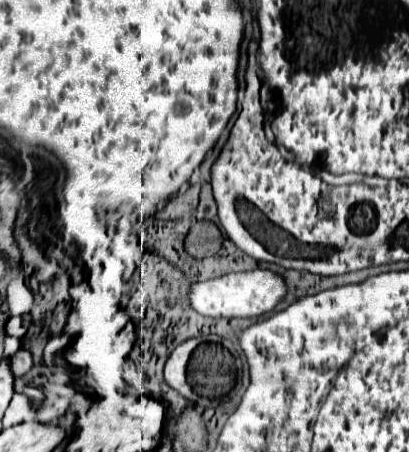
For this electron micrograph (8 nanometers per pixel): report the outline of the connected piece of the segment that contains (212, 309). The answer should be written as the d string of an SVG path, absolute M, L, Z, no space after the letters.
M259 269L245 273L229 273L217 279L193 283L187 293L187 299L189 307L201 315L233 319L233 317L259 317L263 313L269 313L285 297L285 293L287 293L285 281L279 275L267 269Z

